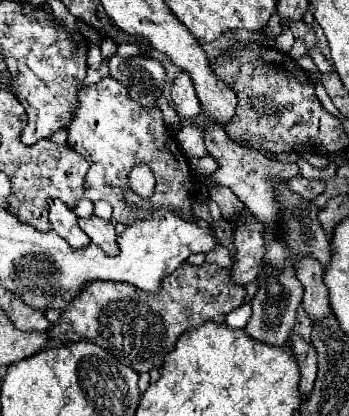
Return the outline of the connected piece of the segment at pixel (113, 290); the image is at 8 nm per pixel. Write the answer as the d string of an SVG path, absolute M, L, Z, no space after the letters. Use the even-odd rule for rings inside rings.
M182 262L170 278L162 280L162 290L158 294L122 282L88 282L82 294L60 314L58 324L50 326L48 336L60 344L90 340L140 374L150 368L162 368L166 354L174 350L178 336L186 330L206 322L224 324L226 314L242 306L244 298L246 290L230 282L226 268L208 262L202 266Z

